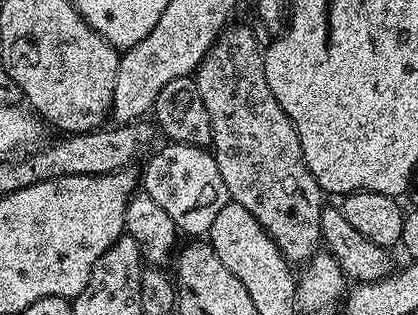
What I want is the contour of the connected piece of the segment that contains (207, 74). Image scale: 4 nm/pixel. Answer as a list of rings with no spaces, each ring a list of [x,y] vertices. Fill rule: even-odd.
[[[228,26],[215,38],[215,44],[205,53],[193,78],[197,89],[201,89],[201,101],[205,101],[205,113],[209,113],[211,126],[210,150],[217,161],[217,169],[225,181],[230,202],[241,205],[257,217],[257,221],[269,233],[269,237],[281,249],[281,253],[292,265],[302,265],[315,254],[321,240],[321,213],[325,206],[325,193],[317,185],[313,173],[305,165],[301,153],[301,141],[293,121],[277,105],[277,97],[265,81],[263,64],[264,48],[253,37],[250,26]]]

